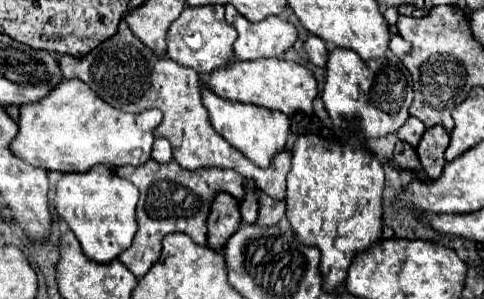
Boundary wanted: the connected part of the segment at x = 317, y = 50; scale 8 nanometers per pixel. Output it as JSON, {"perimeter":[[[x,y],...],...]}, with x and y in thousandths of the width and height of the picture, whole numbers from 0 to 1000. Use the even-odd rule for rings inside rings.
{"perimeter":[[[640,117],[636,137],[628,144],[628,164],[632,164],[632,177],[636,177],[636,191],[640,191],[640,204],[649,217],[657,217],[657,224],[674,217],[674,204],[678,204],[678,157],[674,157],[674,144],[661,124]]]}

